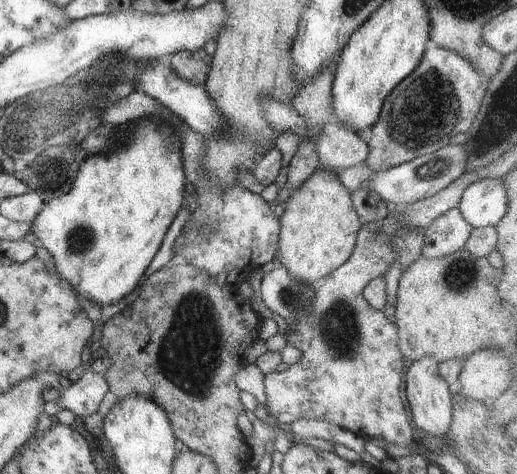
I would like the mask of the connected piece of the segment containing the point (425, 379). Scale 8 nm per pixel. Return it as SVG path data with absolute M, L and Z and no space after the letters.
M425 356L423 359L413 362L407 370L407 376L405 376L407 378L405 388L411 411L413 411L413 420L419 431L431 437L446 436L453 421L453 408L455 406L449 384L438 374L438 366L439 362L435 357Z

